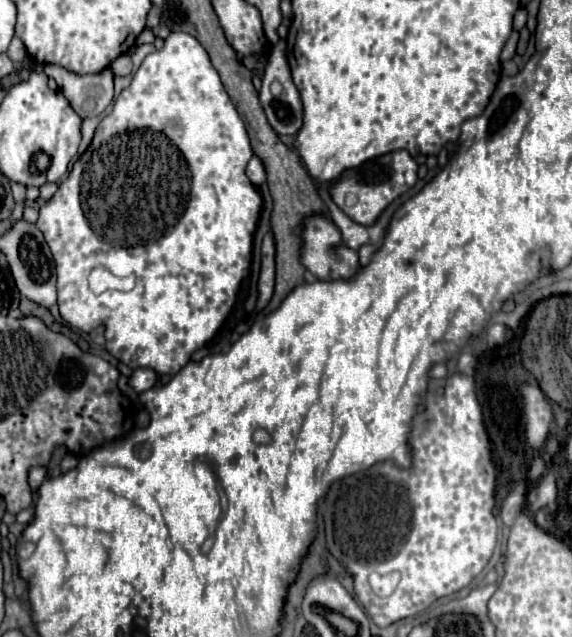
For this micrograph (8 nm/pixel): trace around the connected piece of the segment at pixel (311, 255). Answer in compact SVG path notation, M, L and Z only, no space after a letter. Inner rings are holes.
M321 215L307 217L305 229L303 229L303 249L301 249L301 261L305 267L319 279L319 281L333 281L333 279L351 279L359 269L357 253L349 247L343 247L341 233L335 227L331 219L325 219ZM345 261L345 265L343 265ZM343 269L343 271L341 271Z

